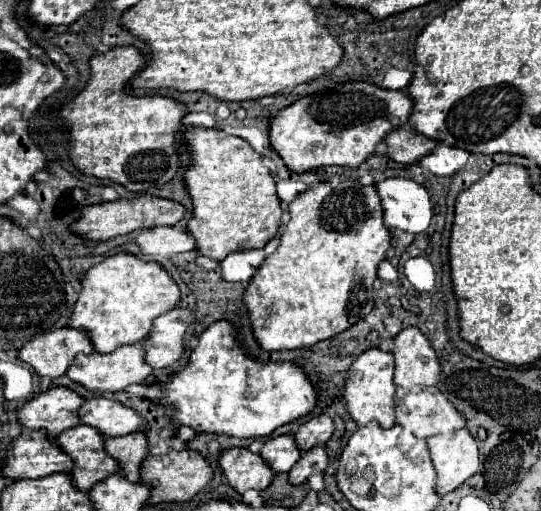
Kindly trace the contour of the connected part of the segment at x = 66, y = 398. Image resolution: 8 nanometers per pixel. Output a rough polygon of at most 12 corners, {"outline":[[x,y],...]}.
{"outline":[[49,388],[17,408],[17,422],[57,438],[77,426],[83,398]]}

